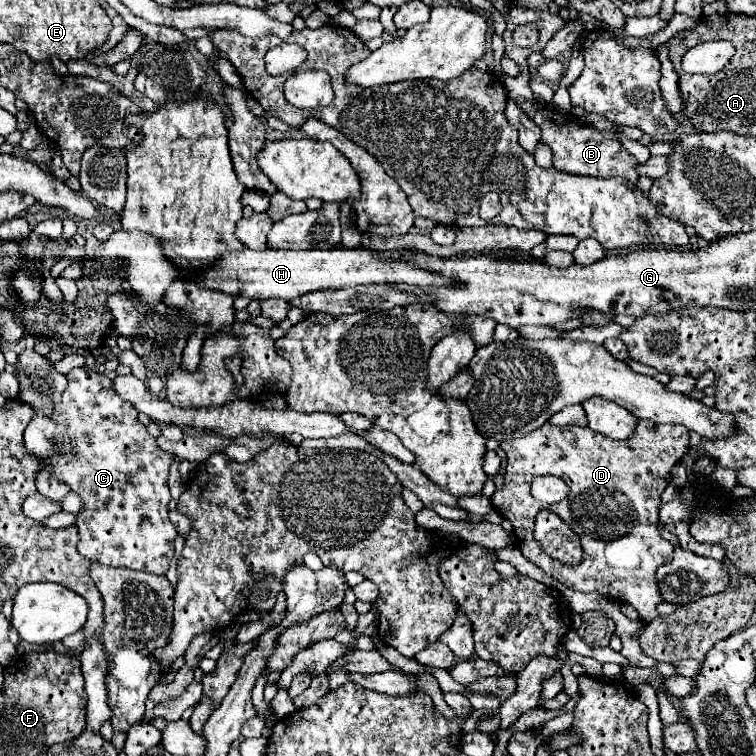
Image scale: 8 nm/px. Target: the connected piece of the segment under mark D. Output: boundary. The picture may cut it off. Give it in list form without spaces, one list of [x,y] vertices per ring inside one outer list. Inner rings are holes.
[[[637,420],[635,434],[627,440],[613,440],[599,432],[593,432],[591,428],[557,428],[549,422],[543,424],[539,430],[501,442],[501,450],[507,454],[507,468],[503,474],[503,488],[495,490],[491,502],[499,510],[501,516],[505,516],[513,524],[513,534],[517,538],[517,548],[521,554],[531,560],[535,566],[539,566],[543,572],[559,580],[571,590],[577,592],[599,592],[603,596],[615,598],[617,602],[629,602],[639,614],[643,622],[651,622],[657,616],[655,606],[661,602],[661,594],[655,582],[655,570],[661,564],[671,562],[673,558],[673,544],[665,540],[659,534],[657,522],[659,522],[659,496],[669,484],[669,472],[671,468],[681,460],[685,454],[685,448],[689,446],[689,430],[681,424],[655,424],[651,420]],[[535,474],[557,474],[561,476],[569,486],[573,486],[573,492],[561,500],[559,504],[543,504],[529,496],[529,482]],[[539,510],[553,510],[559,514],[575,534],[579,534],[585,550],[585,558],[579,566],[565,566],[565,564],[551,564],[551,558],[541,552],[533,538],[533,520]]]

